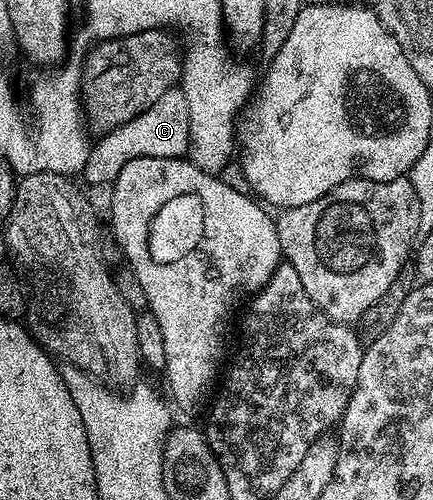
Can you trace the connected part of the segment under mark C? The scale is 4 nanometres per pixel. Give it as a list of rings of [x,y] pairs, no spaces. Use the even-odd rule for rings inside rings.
[[[180,87],[169,90],[144,113],[112,131],[105,132],[99,139],[99,143],[97,140],[97,143],[91,146],[82,172],[82,178],[90,185],[113,184],[123,166],[138,157],[183,158],[189,152],[190,146],[188,99]]]

